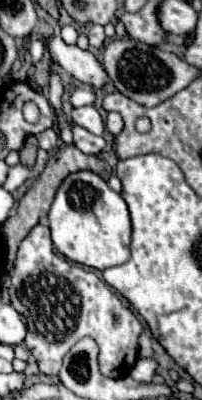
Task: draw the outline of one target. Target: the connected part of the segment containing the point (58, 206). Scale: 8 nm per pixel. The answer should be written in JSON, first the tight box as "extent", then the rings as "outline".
{"extent":[50,171,130,269],"outline":[[[76,171],[70,173],[50,207],[50,231],[52,241],[66,259],[94,267],[108,269],[114,265],[122,265],[130,257],[130,215],[124,199],[114,193],[106,181],[92,171]]]}

